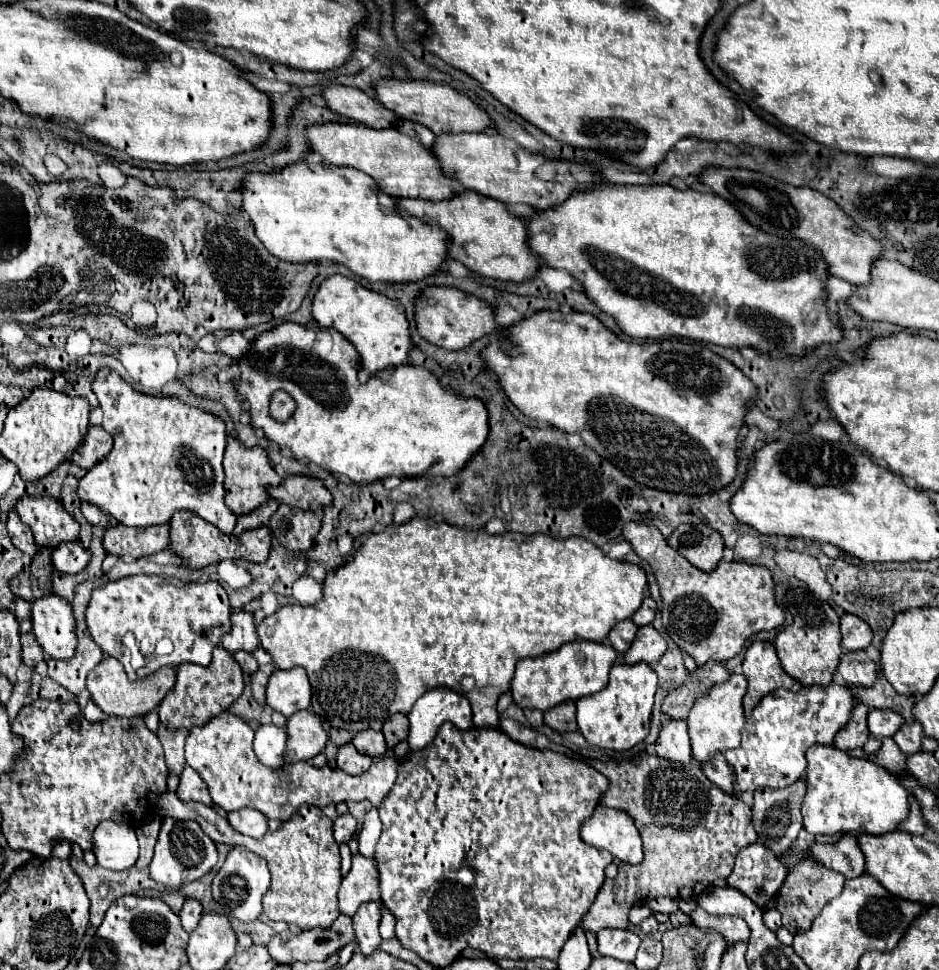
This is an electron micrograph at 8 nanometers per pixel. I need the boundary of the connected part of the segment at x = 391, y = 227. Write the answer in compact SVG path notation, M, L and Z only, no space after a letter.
M297 161L271 173L247 173L241 181L239 193L243 195L241 211L251 217L255 235L275 257L281 257L285 261L333 261L343 263L359 277L365 277L373 283L407 283L433 275L435 271L439 271L441 263L447 257L445 231L425 225L407 213L397 213L395 199L381 193L375 181L357 169L323 163L307 165L303 161Z

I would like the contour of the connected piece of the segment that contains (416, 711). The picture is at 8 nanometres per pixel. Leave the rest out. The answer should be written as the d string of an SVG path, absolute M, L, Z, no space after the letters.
M437 687L421 695L407 717L411 721L407 739L409 751L421 751L421 747L433 743L439 727L445 721L451 721L461 729L473 727L473 713L469 701L463 695L457 695L457 691L445 687Z

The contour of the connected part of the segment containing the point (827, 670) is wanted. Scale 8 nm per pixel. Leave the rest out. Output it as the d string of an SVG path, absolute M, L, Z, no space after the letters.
M794 584L787 593L787 609L793 615L793 625L781 629L775 637L775 649L781 661L781 667L789 677L797 679L801 687L807 685L827 685L833 681L833 673L841 659L841 633L839 633L839 615L831 609L827 601L817 601L817 597L807 591L806 585Z

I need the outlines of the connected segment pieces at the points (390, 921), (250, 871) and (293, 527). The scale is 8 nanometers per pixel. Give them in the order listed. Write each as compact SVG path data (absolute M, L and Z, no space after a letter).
M381 905L381 937L383 939L391 939L393 935L395 935L395 919L393 919L393 915L389 913L389 909L387 907L383 907Z
M233 847L223 863L223 867L217 871L213 879L213 899L235 919L243 923L251 923L261 913L261 899L269 891L269 869L267 863L257 857L253 851L245 847Z
M279 505L279 509L273 513L269 521L269 529L285 549L293 553L301 553L311 549L321 529L321 521L319 515L313 511Z

